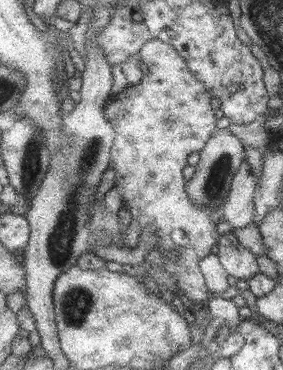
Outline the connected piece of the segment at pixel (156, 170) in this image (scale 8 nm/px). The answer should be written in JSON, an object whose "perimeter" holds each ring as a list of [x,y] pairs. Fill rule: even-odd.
{"perimeter":[[[152,37],[143,45],[139,56],[148,67],[148,77],[136,86],[112,95],[110,102],[106,104],[106,118],[118,135],[112,149],[113,168],[116,171],[115,185],[123,196],[124,206],[132,220],[139,223],[140,231],[151,230],[151,234],[159,236],[157,247],[149,249],[147,253],[147,264],[159,266],[171,276],[175,276],[177,288],[184,293],[187,303],[209,300],[212,292],[207,286],[200,262],[216,250],[220,235],[217,232],[217,223],[211,220],[210,212],[192,202],[190,194],[187,193],[188,181],[183,176],[183,170],[189,166],[187,158],[193,152],[200,153],[205,149],[213,137],[213,132],[217,130],[218,118],[216,110],[211,106],[214,96],[206,88],[206,84],[194,76],[190,65],[173,45]],[[173,249],[179,254],[177,260],[165,256],[167,251]]]}

